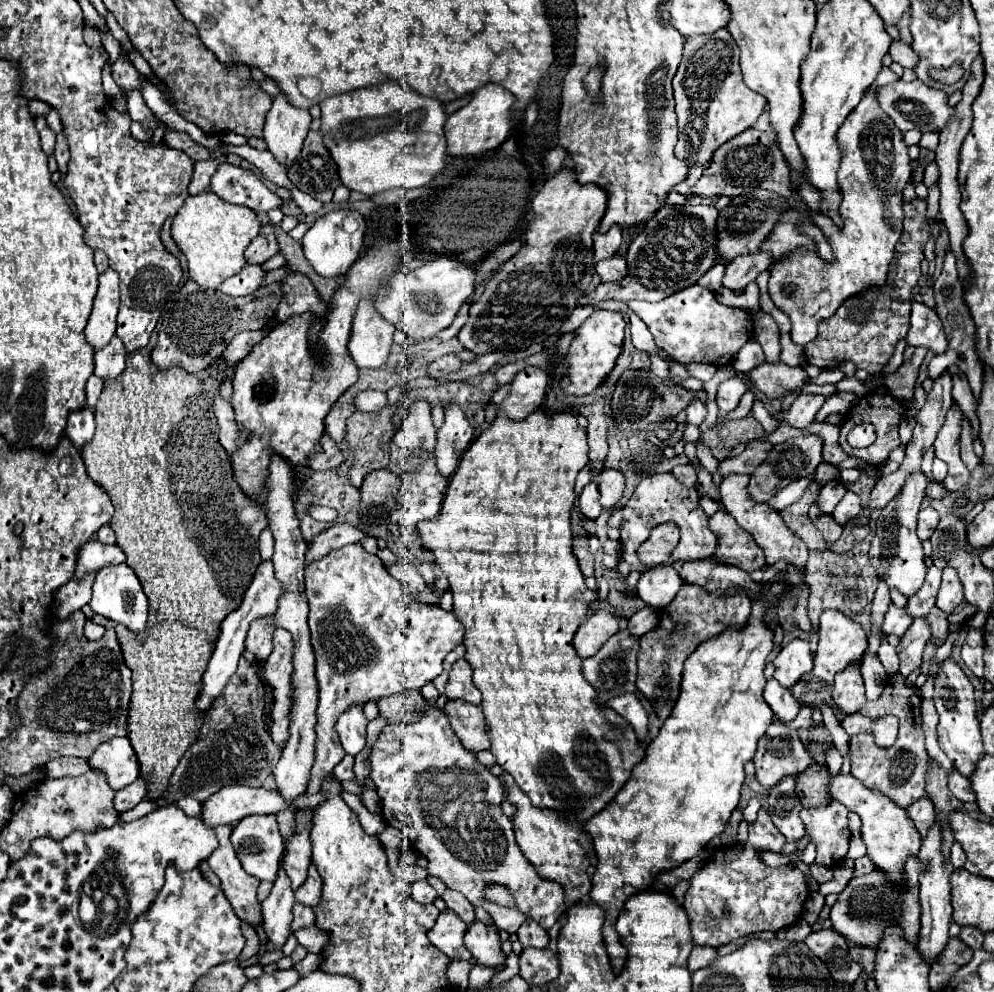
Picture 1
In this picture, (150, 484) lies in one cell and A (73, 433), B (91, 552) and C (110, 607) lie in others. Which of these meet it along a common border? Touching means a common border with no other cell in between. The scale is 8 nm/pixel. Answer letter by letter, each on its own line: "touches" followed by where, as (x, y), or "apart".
A: touches (94, 430)
B: touches (122, 551)
C: touches (144, 595)

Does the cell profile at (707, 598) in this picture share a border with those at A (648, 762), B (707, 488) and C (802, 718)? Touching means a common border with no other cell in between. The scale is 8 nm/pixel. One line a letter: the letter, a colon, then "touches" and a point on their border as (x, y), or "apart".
A: touches (696, 648)
B: apart
C: apart

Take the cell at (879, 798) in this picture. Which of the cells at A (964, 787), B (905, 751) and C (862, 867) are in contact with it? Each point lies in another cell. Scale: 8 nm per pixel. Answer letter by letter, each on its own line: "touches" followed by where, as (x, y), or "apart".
A: apart
B: touches (878, 790)
C: touches (871, 860)

